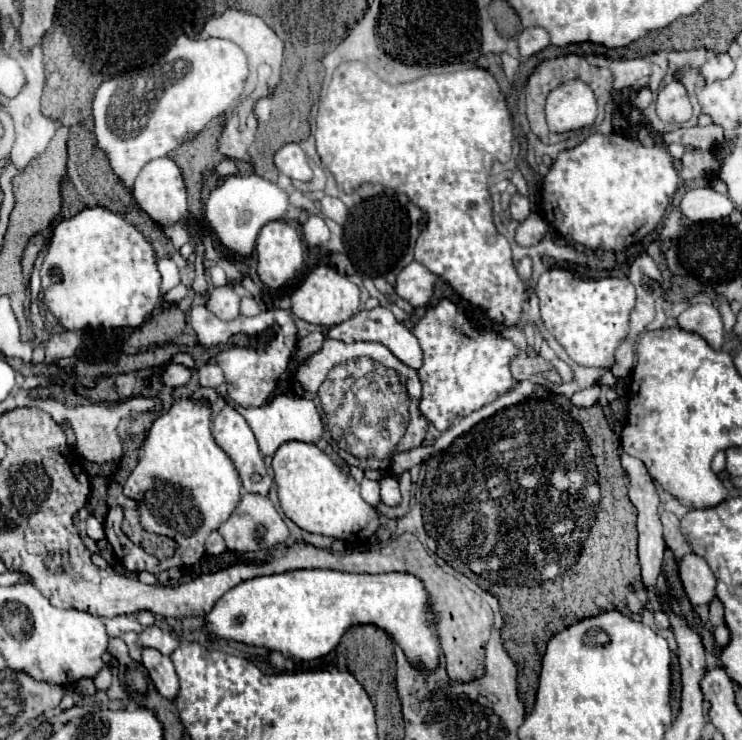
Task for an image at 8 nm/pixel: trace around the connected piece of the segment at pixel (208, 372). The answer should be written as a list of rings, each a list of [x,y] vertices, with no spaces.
[[[208,362],[198,368],[198,382],[204,388],[218,388],[226,382],[222,368],[216,362]]]

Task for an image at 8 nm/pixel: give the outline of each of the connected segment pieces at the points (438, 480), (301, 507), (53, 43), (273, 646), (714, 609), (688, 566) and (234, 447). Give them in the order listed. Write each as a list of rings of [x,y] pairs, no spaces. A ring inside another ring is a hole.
[[[536,386],[536,392],[528,400],[524,400],[524,402],[520,402],[516,406],[504,408],[502,412],[496,412],[494,416],[486,418],[484,422],[476,424],[464,436],[460,436],[450,448],[446,448],[446,450],[430,456],[430,460],[426,462],[426,466],[428,466],[426,478],[424,478],[424,484],[422,484],[422,514],[426,518],[426,530],[428,530],[428,534],[434,536],[434,540],[438,542],[436,554],[442,560],[446,560],[460,574],[462,574],[462,566],[466,566],[464,576],[468,576],[472,582],[476,582],[486,592],[494,594],[498,598],[498,602],[500,602],[502,616],[504,616],[502,642],[504,642],[506,652],[510,654],[510,658],[514,658],[514,662],[518,666],[520,696],[526,702],[524,706],[526,706],[528,714],[534,708],[532,696],[534,696],[536,686],[538,686],[536,680],[538,680],[538,674],[540,674],[546,642],[554,634],[558,634],[564,628],[572,626],[574,622],[578,622],[582,618],[596,616],[596,614],[606,612],[606,610],[620,610],[620,612],[636,618],[636,614],[630,610],[628,596],[632,594],[632,590],[646,592],[646,588],[640,586],[642,584],[640,562],[638,562],[638,556],[636,556],[636,540],[638,540],[636,514],[638,514],[638,510],[634,506],[624,506],[624,500],[628,498],[628,484],[630,484],[630,480],[628,480],[628,474],[620,466],[620,456],[618,456],[620,438],[608,426],[608,420],[604,416],[604,410],[602,410],[600,402],[596,402],[590,408],[578,408],[570,400],[566,400],[566,396],[560,396],[560,404],[558,404],[556,398],[548,398],[546,392],[550,392],[550,390],[546,390],[544,386]],[[428,490],[430,490],[434,506],[428,506]]]
[[[306,442],[282,444],[272,458],[272,470],[274,470],[274,480],[278,486],[278,500],[280,500],[282,512],[302,530],[330,536],[330,538],[342,538],[346,542],[358,542],[358,540],[370,538],[380,528],[378,512],[362,500],[360,486],[350,476],[342,474],[340,468],[316,444],[306,444]]]
[[[52,28],[44,34],[42,40],[44,46],[44,62],[46,62],[46,86],[42,96],[42,110],[48,118],[54,118],[68,126],[70,138],[68,138],[68,179],[61,184],[62,208],[60,218],[72,218],[86,206],[106,206],[108,210],[114,210],[116,214],[122,214],[130,224],[138,226],[142,234],[152,242],[154,252],[158,258],[168,258],[174,254],[174,246],[164,234],[162,228],[136,204],[132,192],[124,186],[124,182],[114,174],[110,168],[106,152],[98,148],[96,136],[94,136],[94,120],[92,120],[92,100],[96,88],[102,84],[102,74],[94,74],[74,56],[74,50],[68,42],[68,36],[62,32],[62,28]],[[73,186],[78,192],[70,192]]]
[[[300,569],[272,576],[258,576],[246,580],[232,590],[228,590],[204,618],[204,628],[208,636],[214,640],[236,640],[248,646],[262,646],[268,650],[282,652],[292,660],[314,660],[326,656],[336,648],[342,634],[352,624],[374,624],[386,630],[404,650],[408,660],[414,666],[436,668],[440,642],[434,626],[430,624],[430,612],[426,610],[428,598],[422,582],[406,572],[390,572],[390,574],[348,574],[338,570]]]
[[[714,598],[710,602],[710,624],[712,626],[720,626],[724,624],[724,612],[722,612],[722,604],[718,598]]]
[[[698,554],[682,556],[682,560],[678,562],[678,574],[692,606],[708,604],[716,596],[714,592],[716,578],[702,556]]]
[[[226,404],[226,406],[218,412],[218,416],[216,416],[216,418],[214,418],[214,422],[212,422],[212,436],[214,436],[214,440],[218,442],[218,446],[220,446],[220,448],[222,448],[222,450],[230,456],[230,460],[234,462],[234,466],[236,466],[236,470],[238,470],[240,478],[242,478],[244,488],[246,488],[248,492],[268,494],[272,480],[270,480],[270,478],[268,478],[268,474],[266,474],[264,456],[262,456],[262,454],[260,454],[260,450],[258,450],[256,438],[254,438],[252,430],[250,430],[248,422],[244,420],[244,416],[242,416],[242,414],[240,414],[234,406]],[[252,474],[260,474],[260,476],[262,476],[262,480],[260,480],[260,482],[252,482]]]

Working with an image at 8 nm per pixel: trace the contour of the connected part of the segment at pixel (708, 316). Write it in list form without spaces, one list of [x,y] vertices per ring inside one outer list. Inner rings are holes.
[[[694,304],[678,316],[678,326],[696,334],[702,334],[714,350],[722,350],[724,324],[720,312],[712,304]]]

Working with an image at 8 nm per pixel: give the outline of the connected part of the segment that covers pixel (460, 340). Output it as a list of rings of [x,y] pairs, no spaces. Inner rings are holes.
[[[442,302],[428,308],[412,332],[424,352],[424,364],[418,370],[422,382],[420,412],[440,432],[446,432],[456,418],[464,418],[516,388],[518,382],[510,372],[510,362],[518,358],[520,348],[492,328],[478,328],[456,304]]]

